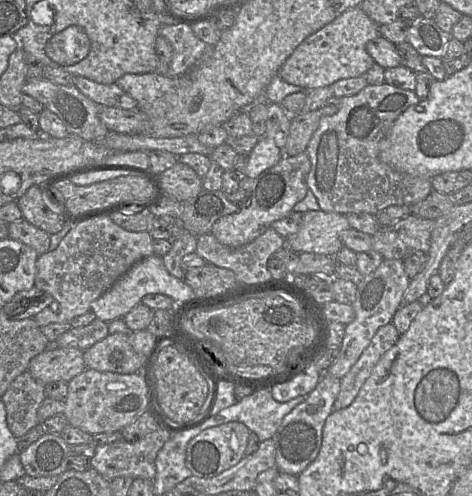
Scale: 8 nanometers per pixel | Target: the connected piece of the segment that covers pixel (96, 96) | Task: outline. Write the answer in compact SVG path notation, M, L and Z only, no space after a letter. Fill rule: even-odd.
M82 76L74 77L75 87L99 105L125 110L137 109L137 101L117 84L101 84Z

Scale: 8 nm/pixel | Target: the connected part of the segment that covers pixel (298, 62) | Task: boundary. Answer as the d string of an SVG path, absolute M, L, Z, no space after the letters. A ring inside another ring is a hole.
M360 7L347 10L302 41L286 59L278 75L287 83L305 89L328 87L342 79L365 76L375 64L366 45L378 36L380 26Z

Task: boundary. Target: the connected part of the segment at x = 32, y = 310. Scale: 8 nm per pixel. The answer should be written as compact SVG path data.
M35 289L16 293L13 298L1 304L3 312L13 320L33 318L45 308L57 311L57 302L48 293Z

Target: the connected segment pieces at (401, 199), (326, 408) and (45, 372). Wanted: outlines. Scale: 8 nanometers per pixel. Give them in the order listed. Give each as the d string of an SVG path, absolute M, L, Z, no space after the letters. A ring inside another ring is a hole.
M385 82L367 85L358 94L341 100L336 114L321 117L306 149L311 162L306 184L315 195L320 209L344 215L376 215L389 206L413 205L424 200L433 191L431 179L399 172L380 156L380 143L395 121L407 108L419 103L416 92Z
M323 374L306 399L294 407L282 420L272 437L276 448L276 467L279 472L299 475L315 460L322 443L322 432L326 419L333 412L333 405L340 391L341 379Z
M50 345L45 351L31 359L28 371L43 385L55 381L69 383L72 378L86 369L83 352L78 348Z

